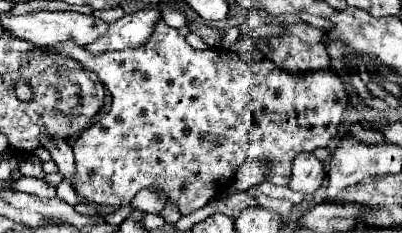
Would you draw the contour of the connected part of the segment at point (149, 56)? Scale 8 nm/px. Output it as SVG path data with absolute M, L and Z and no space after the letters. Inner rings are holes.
M163 21L155 23L155 31L149 41L137 49L91 55L85 47L71 41L53 45L51 49L83 63L83 67L93 71L113 95L109 113L85 129L73 143L73 189L77 195L99 205L129 205L137 191L153 187L157 191L165 191L169 201L173 201L181 213L187 215L205 207L207 201L223 195L223 189L231 187L237 169L249 157L265 157L271 159L273 165L283 165L283 173L279 173L275 179L287 185L295 155L327 147L337 135L337 127L349 101L339 77L311 81L289 79L285 85L281 79L279 89L263 89L265 85L261 79L255 83L251 69L247 69L247 63L243 63L237 53L227 49L195 51L187 45L177 29L165 25Z

